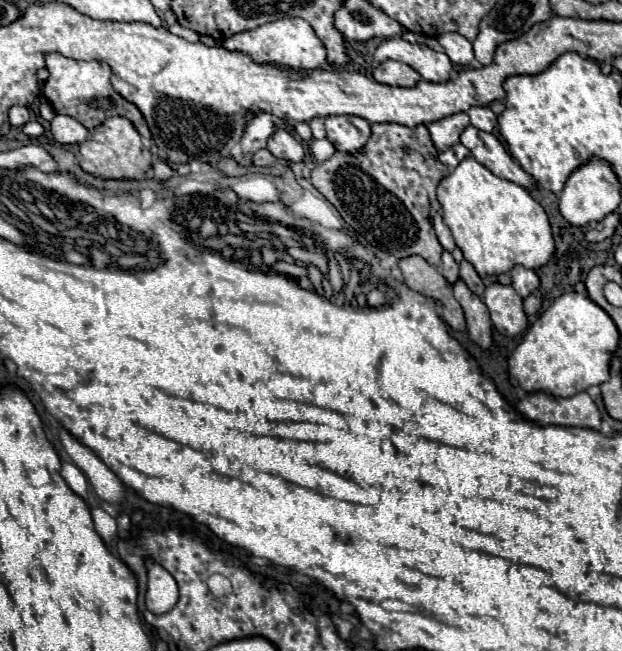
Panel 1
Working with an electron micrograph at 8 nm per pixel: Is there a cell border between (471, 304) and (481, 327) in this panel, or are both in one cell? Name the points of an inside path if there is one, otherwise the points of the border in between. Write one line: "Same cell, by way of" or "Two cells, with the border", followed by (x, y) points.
Same cell, by way of (479, 316)

